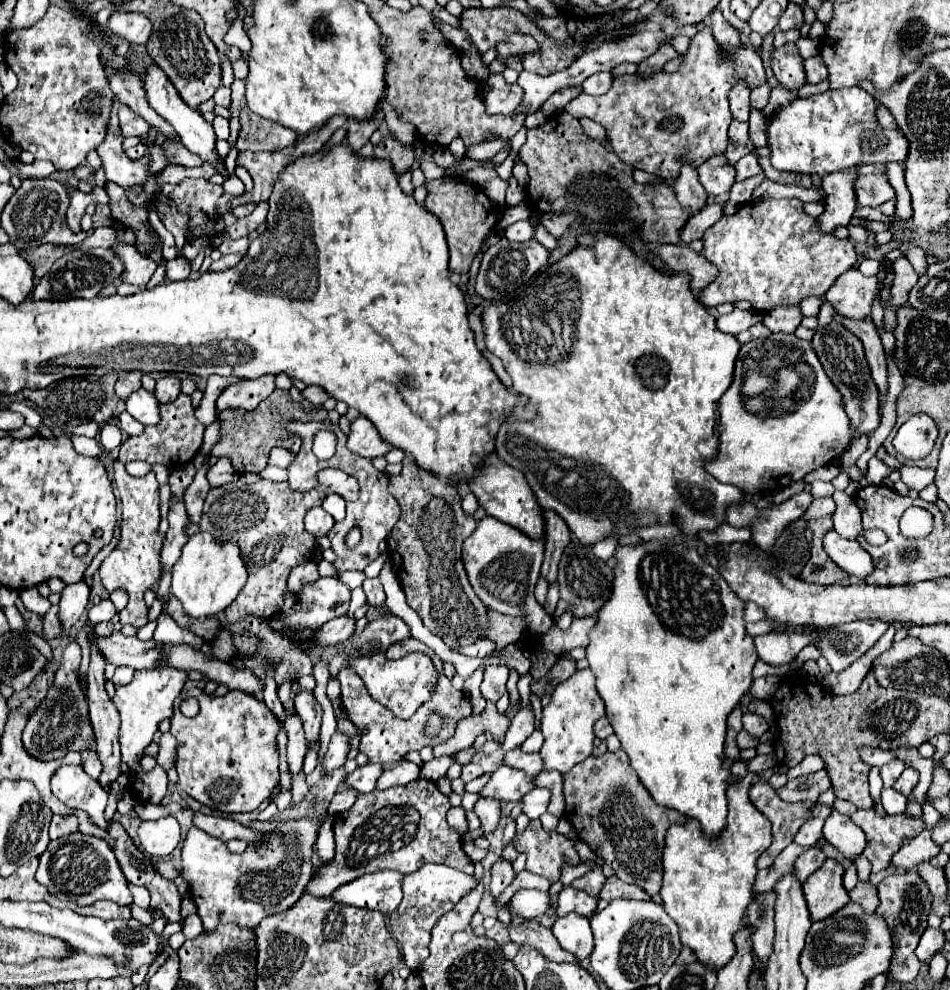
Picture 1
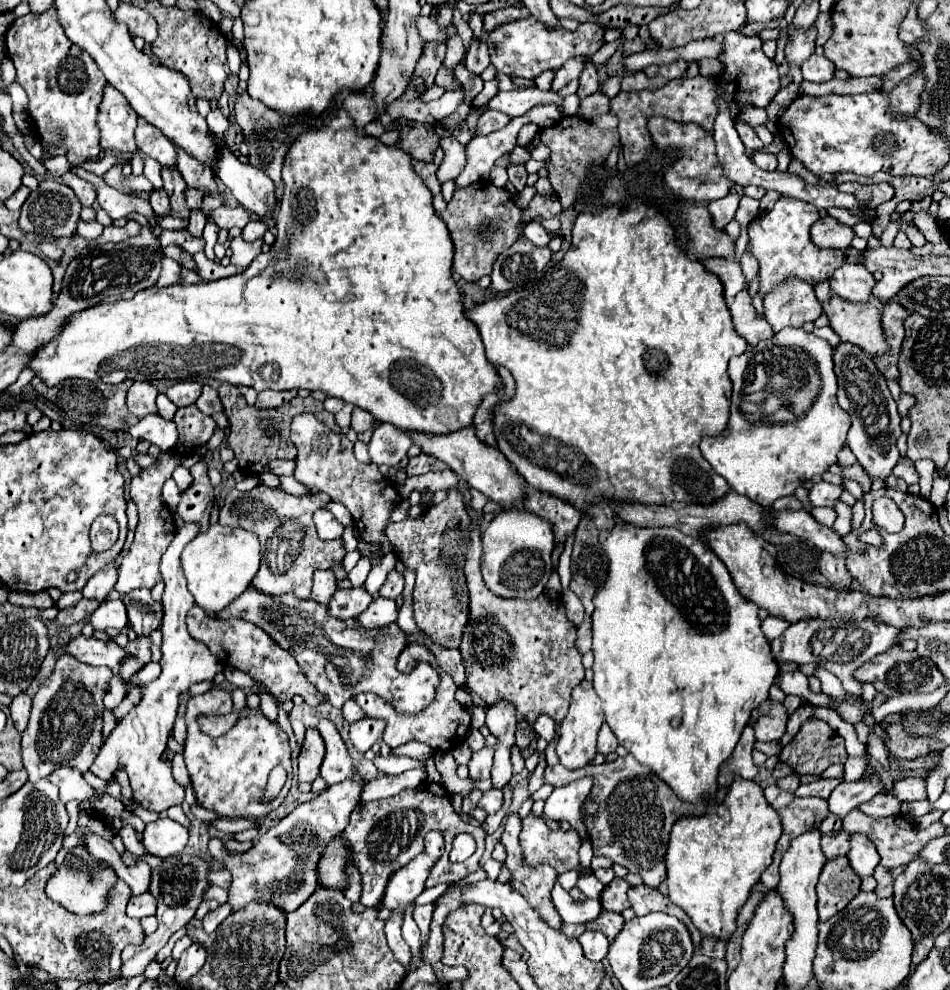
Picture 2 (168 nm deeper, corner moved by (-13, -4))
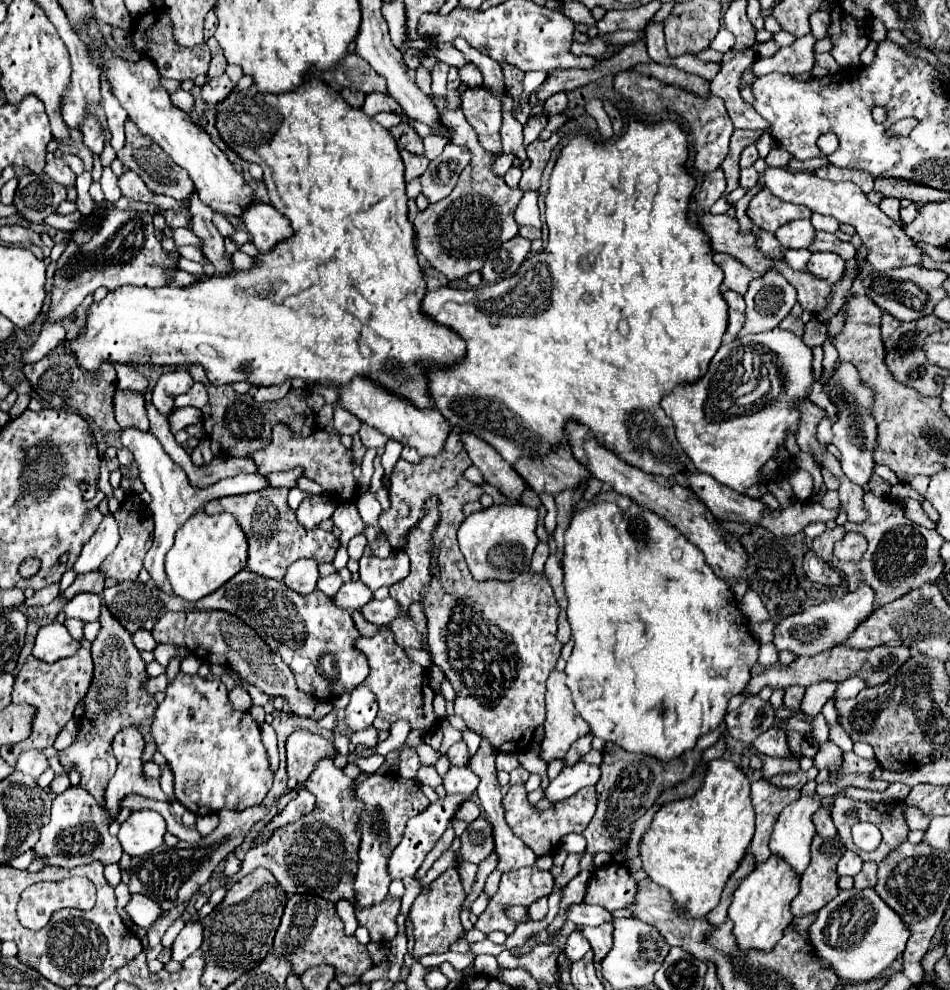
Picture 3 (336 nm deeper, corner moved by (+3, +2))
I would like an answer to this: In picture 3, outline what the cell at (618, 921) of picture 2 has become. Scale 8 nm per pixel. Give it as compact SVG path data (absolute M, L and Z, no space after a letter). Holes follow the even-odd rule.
M602 923L598 927L584 925L580 931L590 941L590 947L592 947L592 953L594 953L594 961L600 963L606 957L608 949L612 947L612 923Z

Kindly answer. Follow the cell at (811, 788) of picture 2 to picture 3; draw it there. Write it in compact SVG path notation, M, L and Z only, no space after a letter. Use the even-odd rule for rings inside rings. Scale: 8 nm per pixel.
M812 767L812 769L808 769L808 771L798 769L798 771L794 771L794 773L784 773L784 775L774 777L772 783L774 783L776 787L784 787L784 789L802 789L808 781L814 781L816 775L818 775L818 769L816 769L816 767Z

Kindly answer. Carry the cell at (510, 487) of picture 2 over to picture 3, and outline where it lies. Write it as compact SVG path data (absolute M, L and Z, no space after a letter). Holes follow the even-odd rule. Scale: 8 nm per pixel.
M354 379L350 385L338 389L342 405L354 413L362 423L378 429L386 437L400 441L402 445L414 447L420 457L438 457L444 451L446 439L450 435L450 423L446 417L440 417L440 411L436 409L416 409L414 405L408 405L408 401L398 399L392 393L386 393L382 387L374 385L368 379Z

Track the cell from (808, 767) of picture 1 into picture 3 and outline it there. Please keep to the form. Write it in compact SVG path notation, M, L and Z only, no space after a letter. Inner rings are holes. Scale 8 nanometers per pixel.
M826 741L826 743L820 745L820 749L818 749L814 759L818 761L818 765L828 765L828 767L836 769L842 763L842 751L832 741Z

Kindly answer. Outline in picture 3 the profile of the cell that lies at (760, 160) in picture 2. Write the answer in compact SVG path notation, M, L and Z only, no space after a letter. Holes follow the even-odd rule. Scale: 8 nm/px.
M748 145L744 151L742 151L742 159L740 159L740 167L752 167L754 161L758 159L758 149L754 145Z

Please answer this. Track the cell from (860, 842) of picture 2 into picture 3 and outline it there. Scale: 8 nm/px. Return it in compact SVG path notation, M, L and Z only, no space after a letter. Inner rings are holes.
M846 849L846 853L838 861L838 875L850 875L850 877L854 877L854 875L858 875L860 869L862 869L860 855L856 855L852 849Z

